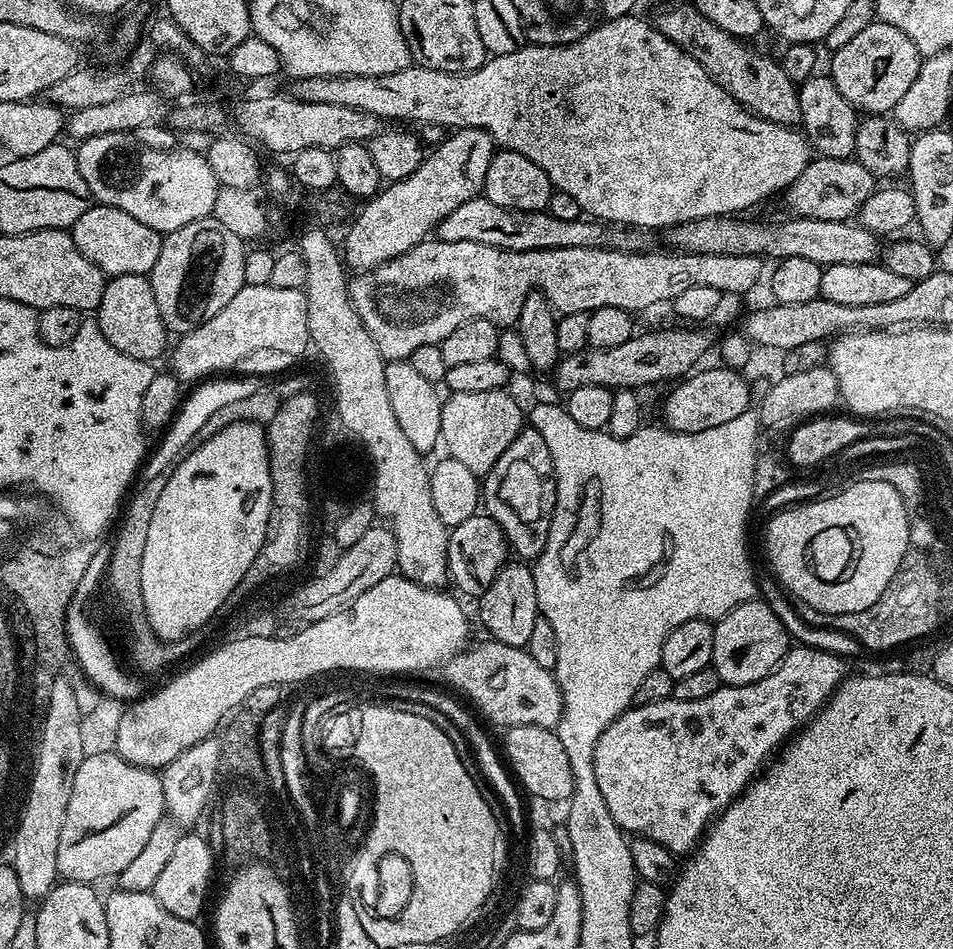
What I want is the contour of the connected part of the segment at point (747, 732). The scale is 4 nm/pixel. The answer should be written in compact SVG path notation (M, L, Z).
M792 646L782 658L782 662L769 676L758 682L750 682L746 686L722 686L710 694L710 698L698 698L698 702L682 702L681 700L666 699L649 704L636 704L628 708L606 730L602 730L602 738L598 738L598 746L594 748L594 778L598 778L598 790L602 790L602 798L606 798L606 806L610 809L610 818L625 833L633 837L644 836L661 844L673 854L688 854L697 847L698 841L703 837L707 827L756 779L761 775L769 758L775 757L789 740L795 737L798 729L813 720L820 709L836 693L836 688L846 678L844 672L845 661L834 652L823 652L821 648L807 646Z

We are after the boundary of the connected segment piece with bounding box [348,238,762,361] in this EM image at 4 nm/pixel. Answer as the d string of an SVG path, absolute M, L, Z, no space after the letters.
M429 238L406 250L398 258L388 260L377 268L370 268L353 275L348 282L348 297L352 299L358 318L366 326L370 338L378 346L385 361L407 360L418 346L440 344L446 334L451 334L462 322L486 318L498 326L515 325L520 317L522 302L533 293L548 299L557 313L593 312L602 306L618 306L639 314L643 308L655 304L667 305L678 294L693 286L714 286L721 294L748 292L760 280L759 256L738 254L690 254L689 252L626 252L618 248L555 248L554 250L502 250L482 246L482 242L446 242Z

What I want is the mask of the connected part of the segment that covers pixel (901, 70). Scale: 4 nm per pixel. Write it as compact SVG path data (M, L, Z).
M874 22L870 26L866 26L866 30L858 33L850 42L846 42L846 46L831 53L830 59L832 59L830 75L834 86L838 86L838 90L842 90L842 98L846 98L861 113L888 114L895 109L898 102L902 102L902 94L906 94L906 90L910 90L914 78L918 78L922 57L914 46L914 42L910 42L910 38L906 38L906 34L902 34L902 30L898 30L898 26Z

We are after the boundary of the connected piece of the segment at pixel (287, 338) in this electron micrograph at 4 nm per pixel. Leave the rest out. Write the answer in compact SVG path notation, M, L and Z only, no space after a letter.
M245 284L202 326L192 332L185 332L175 341L171 349L171 371L192 372L194 381L200 382L217 374L227 373L239 360L251 352L281 352L284 356L300 356L310 348L308 338L308 303L304 290L282 290L272 284L250 286Z

